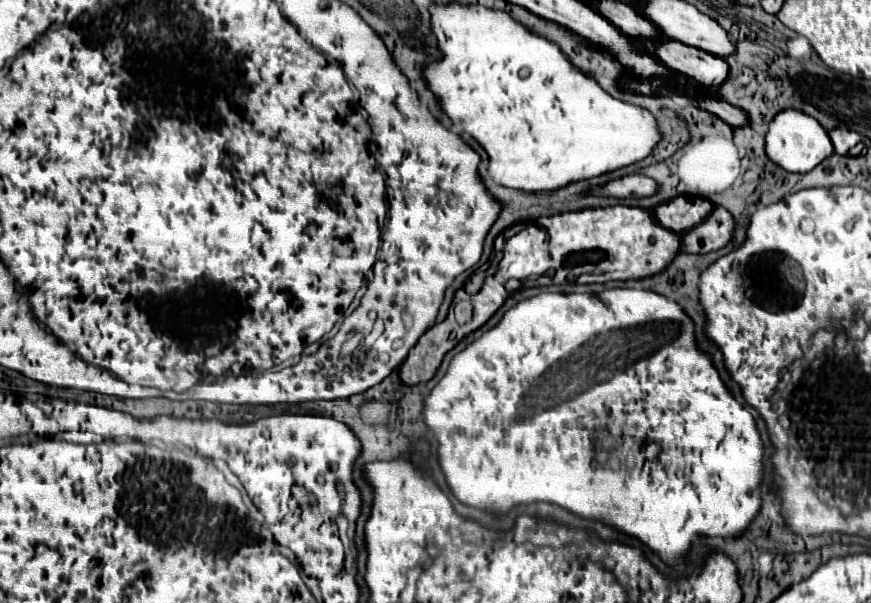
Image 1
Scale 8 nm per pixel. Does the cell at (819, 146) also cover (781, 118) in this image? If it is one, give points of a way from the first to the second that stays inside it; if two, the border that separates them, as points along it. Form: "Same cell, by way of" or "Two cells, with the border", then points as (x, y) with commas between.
Same cell, by way of (803, 131)

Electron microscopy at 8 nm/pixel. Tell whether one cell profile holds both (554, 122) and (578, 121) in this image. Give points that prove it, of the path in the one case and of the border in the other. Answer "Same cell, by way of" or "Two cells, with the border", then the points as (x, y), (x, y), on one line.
Same cell, by way of (566, 123)

